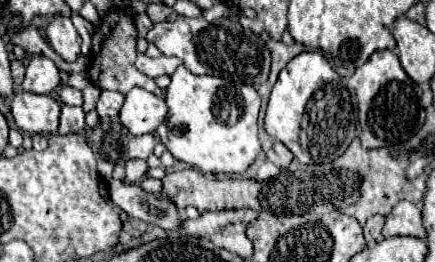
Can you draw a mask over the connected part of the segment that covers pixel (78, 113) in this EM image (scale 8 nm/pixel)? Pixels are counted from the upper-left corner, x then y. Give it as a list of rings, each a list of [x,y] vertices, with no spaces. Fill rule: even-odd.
[[[63,105],[59,119],[59,135],[81,133],[81,131],[85,131],[85,111],[81,107]]]

